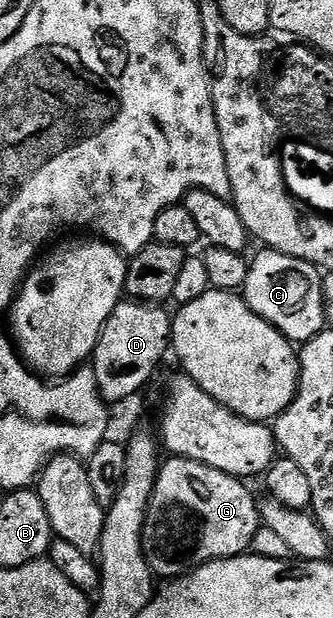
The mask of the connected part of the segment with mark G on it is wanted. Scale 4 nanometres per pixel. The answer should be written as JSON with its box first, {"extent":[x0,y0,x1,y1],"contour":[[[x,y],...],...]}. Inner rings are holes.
{"extent":[142,456,262,578],"contour":[[[169,456],[161,464],[142,534],[144,554],[157,578],[183,577],[199,565],[251,550],[262,529],[261,506],[244,485],[241,478],[188,457]]]}

